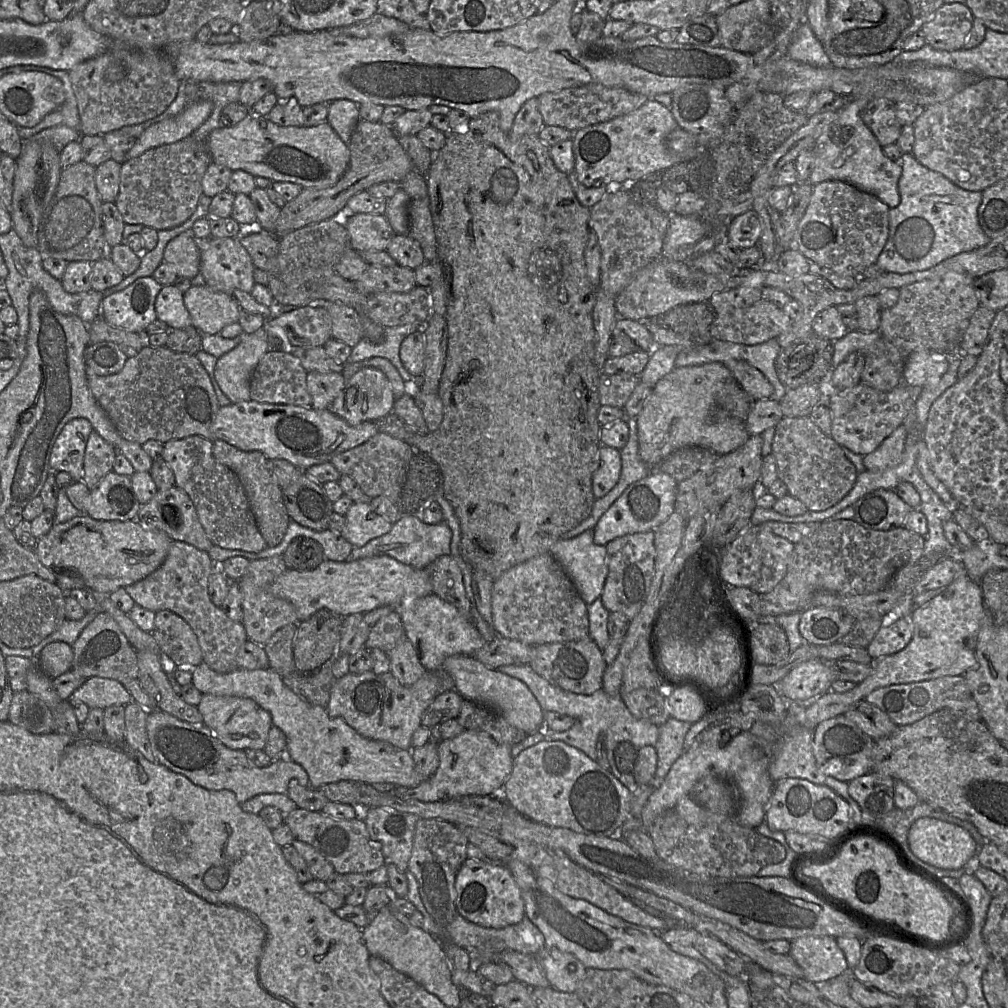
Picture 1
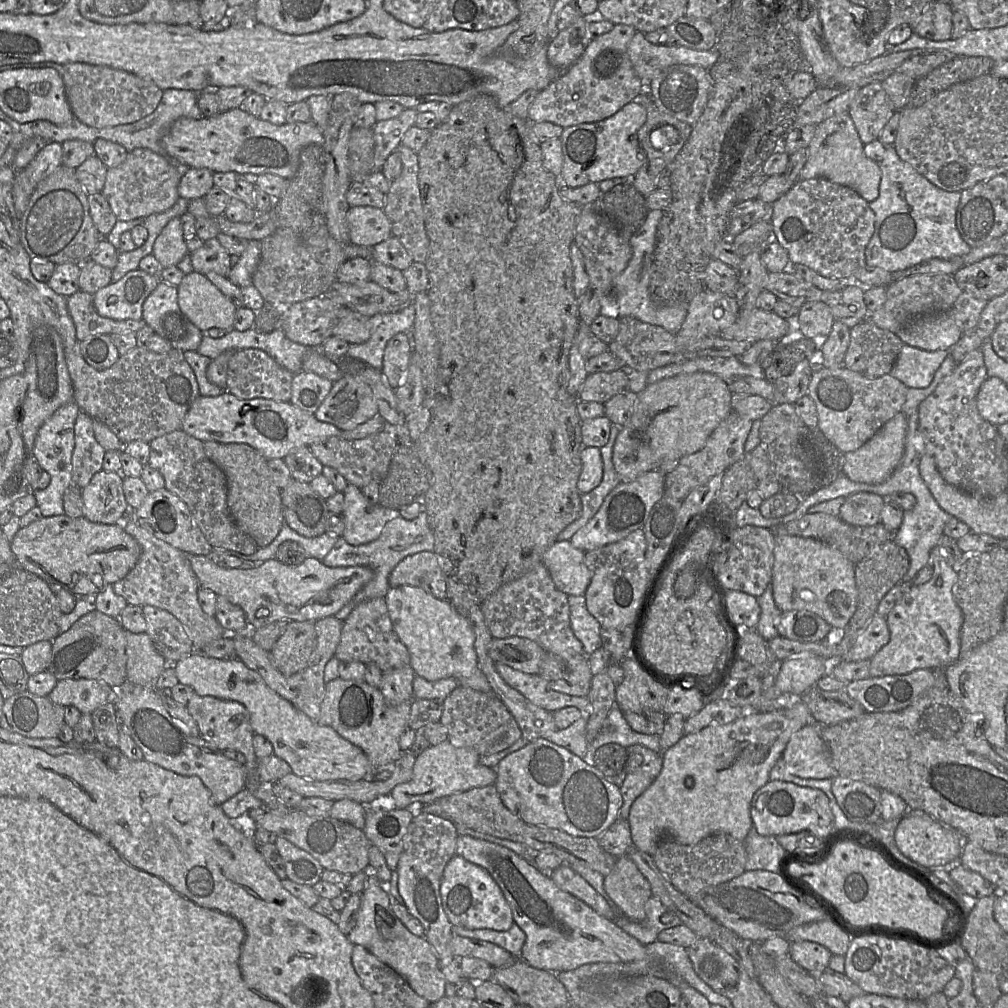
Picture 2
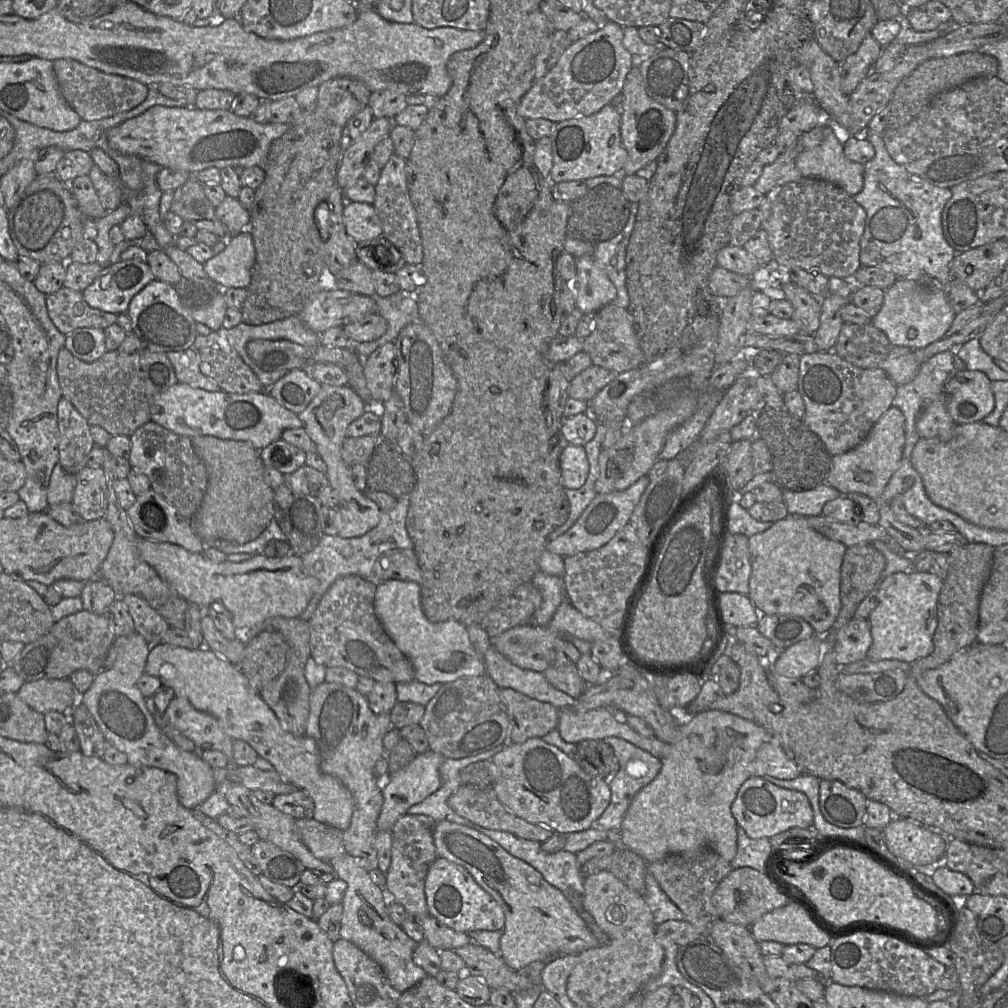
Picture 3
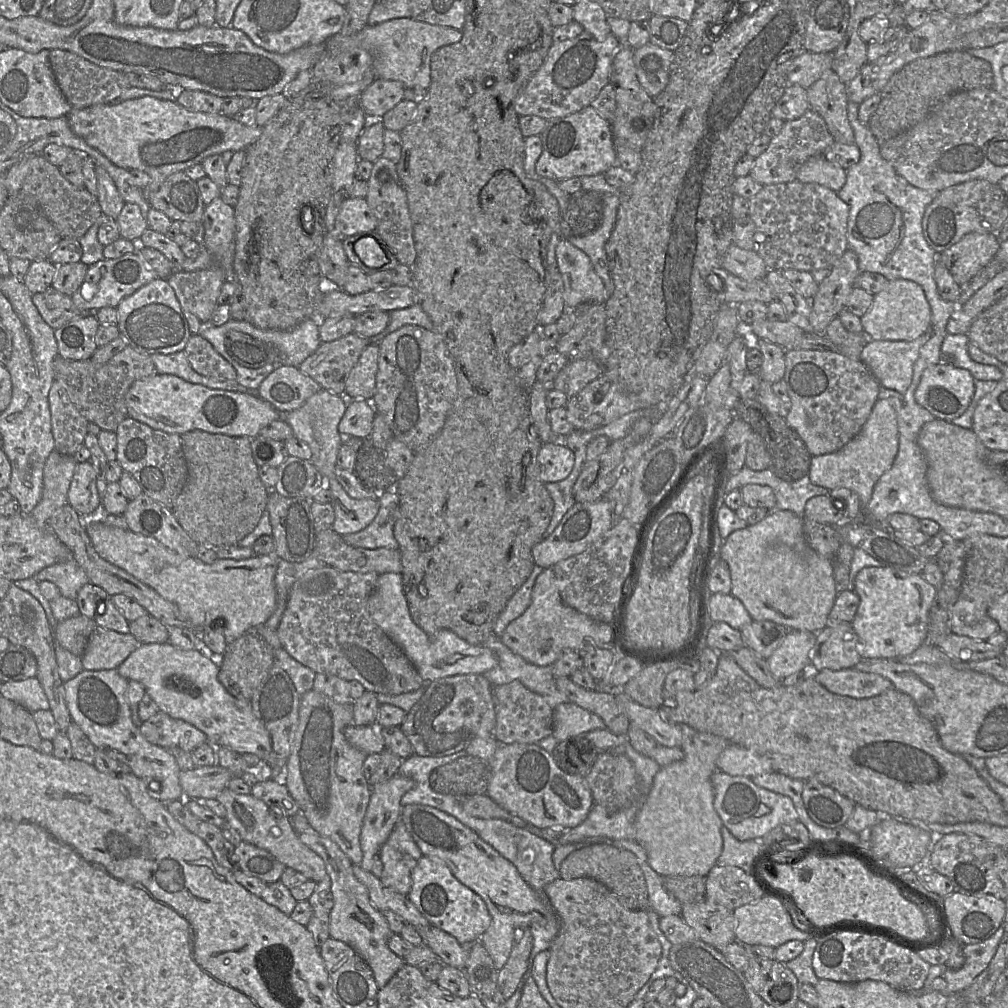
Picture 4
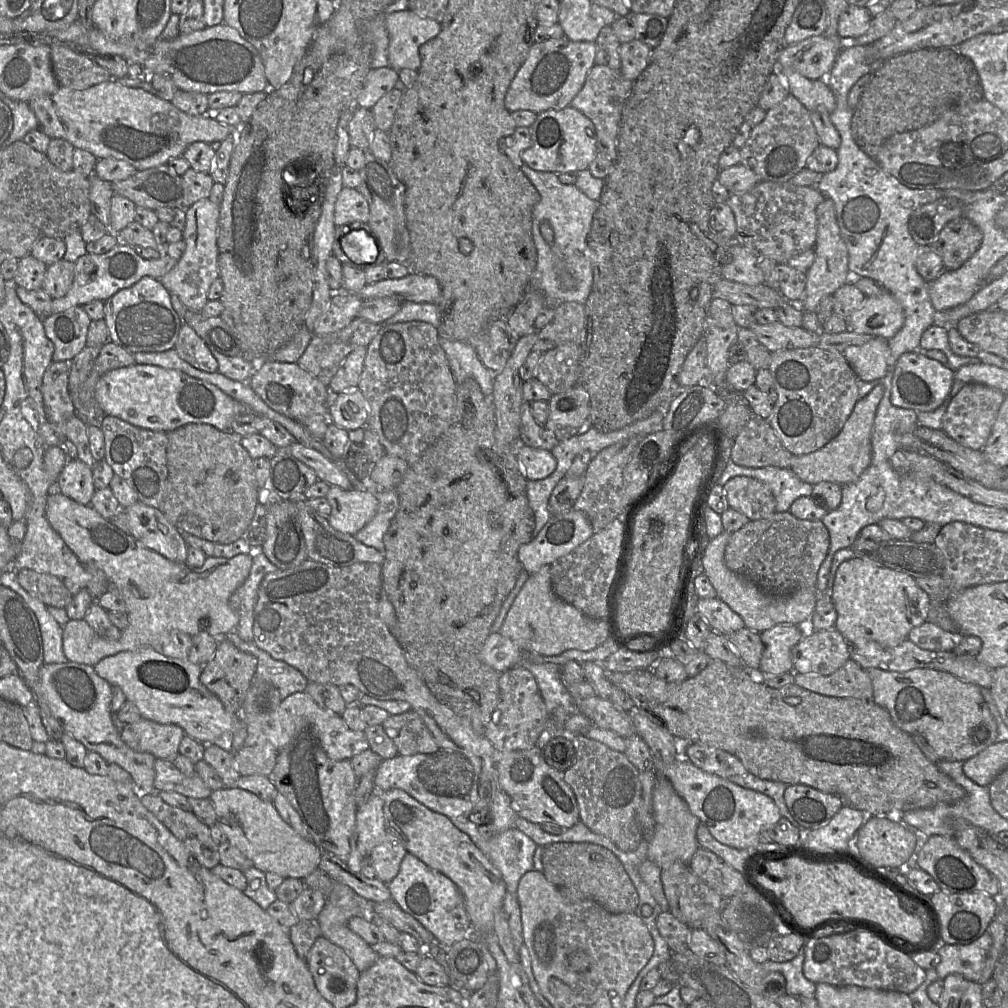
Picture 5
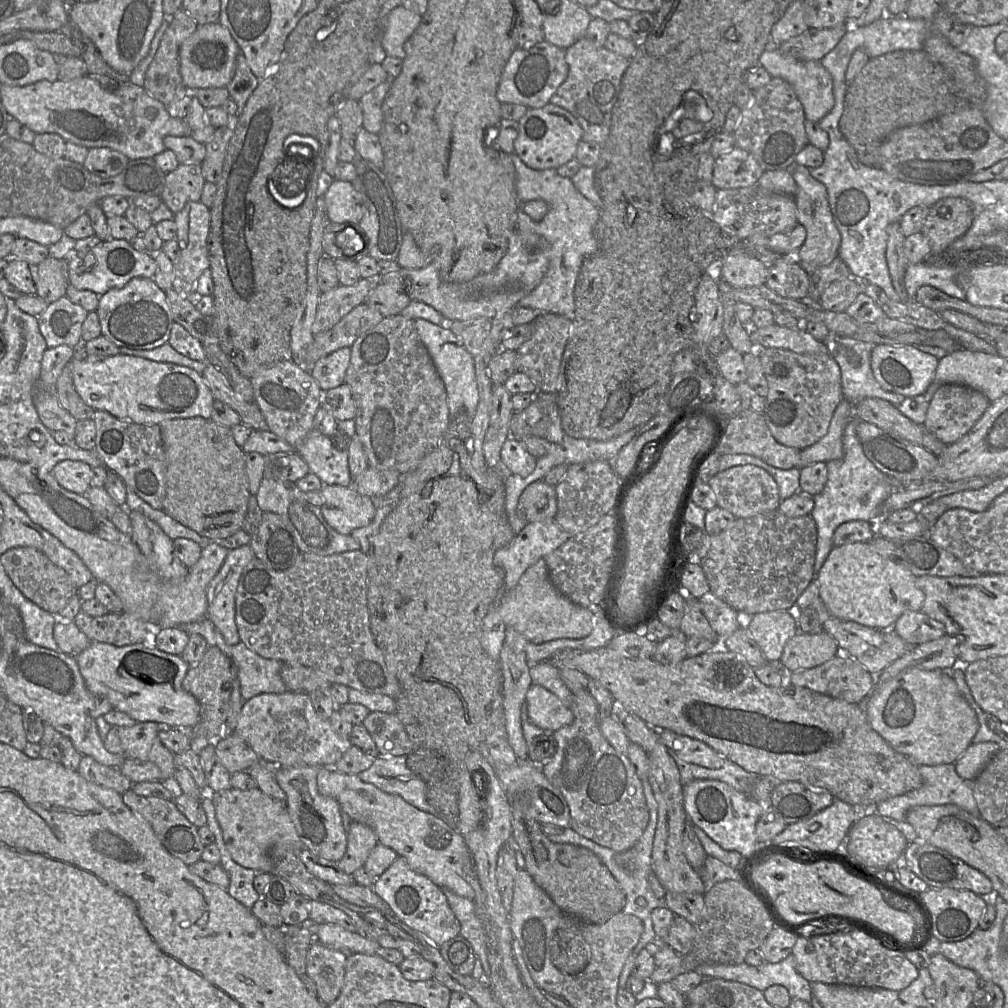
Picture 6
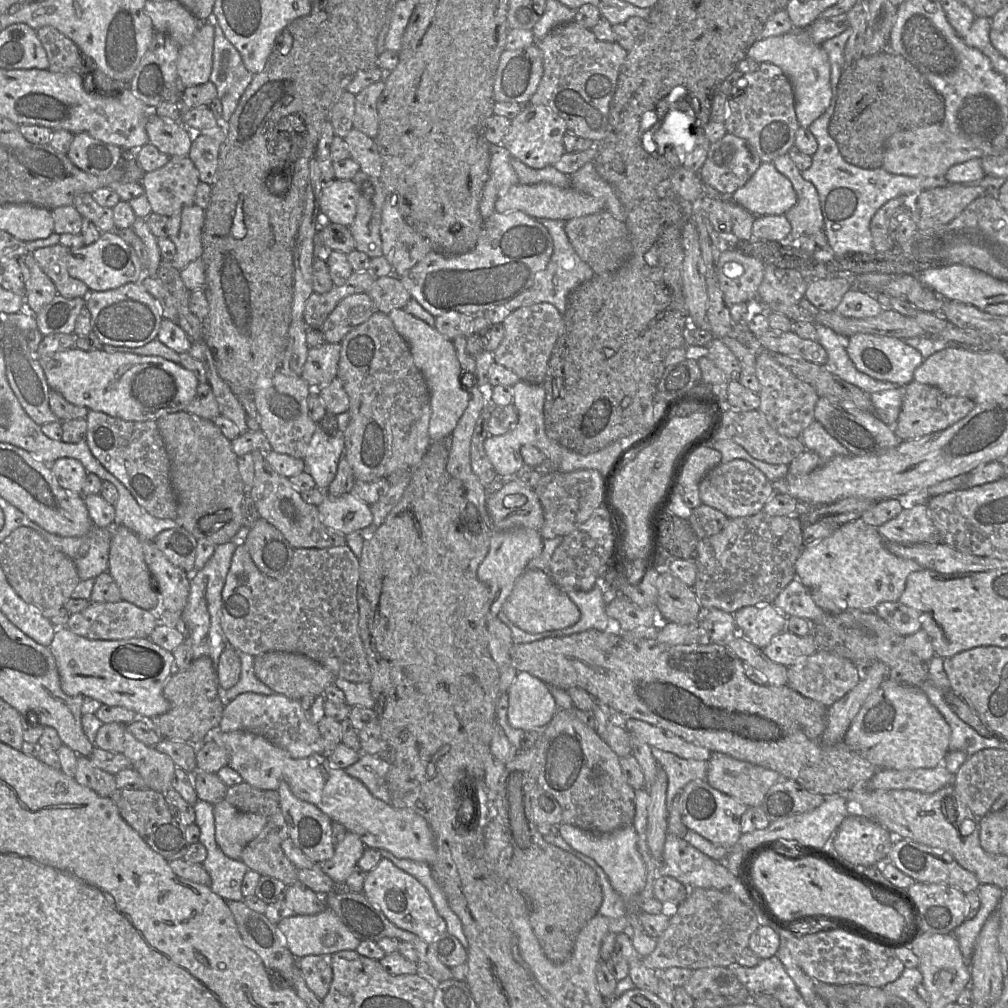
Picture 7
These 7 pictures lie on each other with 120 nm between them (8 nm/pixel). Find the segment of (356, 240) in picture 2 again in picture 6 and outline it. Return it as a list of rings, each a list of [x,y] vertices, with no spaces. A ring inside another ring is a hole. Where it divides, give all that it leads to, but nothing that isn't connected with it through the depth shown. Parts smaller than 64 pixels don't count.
[[[333,179],[324,186],[326,212],[330,222],[358,224],[364,215],[362,195],[352,182]]]

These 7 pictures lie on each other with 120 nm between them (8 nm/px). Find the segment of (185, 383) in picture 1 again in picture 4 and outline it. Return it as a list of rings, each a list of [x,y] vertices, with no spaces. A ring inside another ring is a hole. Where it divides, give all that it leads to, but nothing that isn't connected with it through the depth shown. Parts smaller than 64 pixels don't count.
[[[130,346],[104,363],[94,363],[90,359],[74,361],[57,356],[53,367],[55,379],[67,390],[78,411],[89,422],[111,432],[115,432],[124,419],[130,418],[126,395],[132,384],[158,373],[150,355],[141,354]]]

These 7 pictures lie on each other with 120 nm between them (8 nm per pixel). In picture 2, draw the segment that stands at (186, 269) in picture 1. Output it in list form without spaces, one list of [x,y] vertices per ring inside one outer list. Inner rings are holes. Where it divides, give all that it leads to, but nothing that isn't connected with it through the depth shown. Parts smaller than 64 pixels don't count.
[[[171,219],[156,238],[151,255],[163,267],[170,267],[177,266],[189,254],[180,220]]]

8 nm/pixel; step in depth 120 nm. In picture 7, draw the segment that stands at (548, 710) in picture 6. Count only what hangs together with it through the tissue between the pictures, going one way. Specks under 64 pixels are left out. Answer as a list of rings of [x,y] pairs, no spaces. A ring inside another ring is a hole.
[[[518,672],[507,698],[508,723],[524,731],[541,731],[559,710],[550,687],[528,672]]]

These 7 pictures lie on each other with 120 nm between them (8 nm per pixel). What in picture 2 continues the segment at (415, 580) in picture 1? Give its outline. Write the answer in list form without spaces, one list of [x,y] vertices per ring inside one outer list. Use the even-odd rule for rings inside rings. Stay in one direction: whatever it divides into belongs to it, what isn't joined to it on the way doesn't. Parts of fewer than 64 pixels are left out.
[[[206,556],[188,557],[201,588],[224,596],[243,609],[248,632],[278,620],[317,621],[335,616],[374,577],[369,567],[328,567],[314,557],[306,558],[298,566],[284,565],[271,559],[252,569],[225,569]]]

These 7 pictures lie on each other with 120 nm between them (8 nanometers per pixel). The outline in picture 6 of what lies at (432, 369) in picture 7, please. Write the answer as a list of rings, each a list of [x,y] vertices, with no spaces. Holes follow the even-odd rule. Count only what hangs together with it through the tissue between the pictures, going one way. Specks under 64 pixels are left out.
[[[418,318],[414,320],[414,324],[445,385],[450,418],[452,419],[452,416],[456,414],[469,414],[470,417],[473,417],[479,402],[473,355],[462,345],[459,338],[447,328],[446,322],[437,325]]]

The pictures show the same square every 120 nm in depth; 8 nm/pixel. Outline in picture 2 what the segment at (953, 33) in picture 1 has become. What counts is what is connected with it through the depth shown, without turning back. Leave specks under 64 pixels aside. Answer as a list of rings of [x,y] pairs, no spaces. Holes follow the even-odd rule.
[[[932,2],[913,25],[914,33],[934,41],[951,39],[953,12],[950,3]]]

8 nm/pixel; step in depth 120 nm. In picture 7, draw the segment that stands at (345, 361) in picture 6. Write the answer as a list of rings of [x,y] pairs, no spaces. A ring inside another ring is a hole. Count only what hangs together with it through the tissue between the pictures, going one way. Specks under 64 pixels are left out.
[[[324,342],[308,351],[301,377],[312,387],[320,388],[337,378],[340,343]]]

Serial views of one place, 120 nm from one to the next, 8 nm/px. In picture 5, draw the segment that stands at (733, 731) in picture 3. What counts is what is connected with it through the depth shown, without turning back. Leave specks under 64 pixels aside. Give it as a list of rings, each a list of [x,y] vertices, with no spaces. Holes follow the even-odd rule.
[[[658,775],[653,791],[653,812],[655,828],[649,843],[647,858],[661,869],[669,867],[676,861],[689,864],[699,848],[696,832],[700,821],[692,814],[686,802],[675,791],[670,781]]]

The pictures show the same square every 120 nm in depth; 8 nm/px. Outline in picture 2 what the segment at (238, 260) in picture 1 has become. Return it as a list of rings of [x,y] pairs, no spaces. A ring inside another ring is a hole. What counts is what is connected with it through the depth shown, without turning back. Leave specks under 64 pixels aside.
[[[216,238],[204,241],[200,249],[189,254],[189,259],[195,272],[203,275],[214,272],[226,278],[235,263]]]

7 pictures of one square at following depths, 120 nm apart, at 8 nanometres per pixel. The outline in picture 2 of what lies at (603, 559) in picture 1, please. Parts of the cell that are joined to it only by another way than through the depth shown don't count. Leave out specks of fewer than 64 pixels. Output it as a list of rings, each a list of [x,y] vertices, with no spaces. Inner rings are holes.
[[[570,541],[555,542],[543,555],[542,563],[548,569],[556,587],[567,595],[584,596],[591,581],[591,573],[584,562],[585,552],[575,548]]]

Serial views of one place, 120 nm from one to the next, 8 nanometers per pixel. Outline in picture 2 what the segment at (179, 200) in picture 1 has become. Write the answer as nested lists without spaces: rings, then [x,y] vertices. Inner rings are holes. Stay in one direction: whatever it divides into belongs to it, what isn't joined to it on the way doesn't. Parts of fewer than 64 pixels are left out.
[[[134,149],[128,153],[122,165],[117,168],[108,168],[101,194],[108,201],[117,220],[142,219],[165,212],[177,203],[180,199],[178,186],[187,169],[189,167],[177,165],[165,155],[150,149]]]

